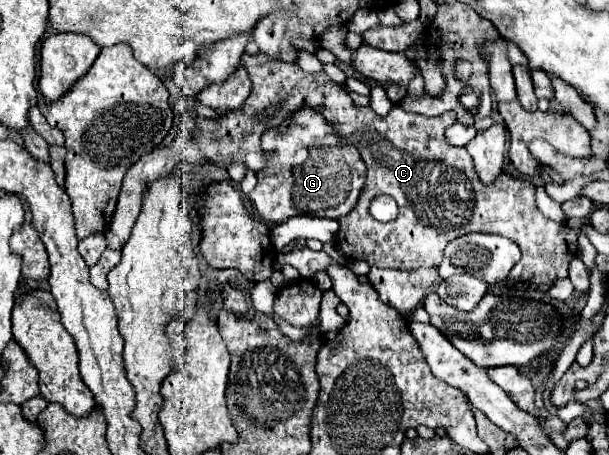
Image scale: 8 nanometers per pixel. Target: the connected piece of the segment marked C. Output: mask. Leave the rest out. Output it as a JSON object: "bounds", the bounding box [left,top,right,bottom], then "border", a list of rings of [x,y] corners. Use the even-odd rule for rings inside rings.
{"bounds":[105,55,579,285],"border":[[[243,55],[241,65],[245,67],[245,71],[251,77],[251,93],[245,99],[241,109],[225,113],[225,115],[215,117],[215,119],[199,117],[197,119],[197,127],[199,127],[197,133],[181,131],[169,147],[153,149],[151,153],[143,155],[139,159],[139,163],[135,163],[129,169],[129,173],[125,175],[125,183],[123,183],[119,201],[117,201],[117,209],[115,209],[113,219],[111,219],[111,223],[105,231],[109,249],[121,251],[123,245],[127,243],[127,239],[131,237],[131,229],[137,221],[139,211],[141,211],[141,195],[143,195],[145,187],[149,185],[149,181],[159,179],[161,175],[169,173],[175,165],[179,165],[183,161],[199,163],[203,159],[217,161],[223,167],[231,159],[237,159],[237,161],[243,161],[247,165],[247,169],[259,171],[261,167],[267,165],[267,157],[269,157],[261,149],[261,135],[265,133],[265,129],[277,129],[285,123],[285,119],[289,119],[299,109],[311,107],[325,117],[325,121],[335,129],[335,133],[345,143],[353,145],[361,153],[361,157],[367,165],[367,177],[365,177],[365,187],[361,191],[361,199],[355,205],[355,209],[349,215],[345,215],[345,219],[339,221],[341,227],[339,227],[339,235],[335,239],[337,247],[345,253],[345,257],[349,261],[363,259],[369,265],[389,267],[389,269],[399,269],[399,271],[417,271],[421,267],[435,267],[441,261],[441,251],[445,249],[445,245],[449,241],[453,241],[455,237],[461,237],[465,233],[479,231],[479,233],[505,235],[507,239],[511,239],[513,243],[517,243],[521,247],[521,259],[509,273],[511,283],[533,281],[537,285],[543,285],[543,283],[553,283],[559,277],[567,277],[567,267],[569,267],[571,259],[577,255],[579,229],[569,229],[567,223],[555,223],[555,221],[543,217],[539,213],[539,209],[535,207],[535,185],[533,183],[527,183],[523,179],[513,179],[511,175],[501,173],[491,185],[485,185],[477,177],[473,157],[467,153],[467,149],[465,147],[453,147],[445,141],[445,135],[443,135],[445,129],[451,127],[457,121],[457,115],[453,111],[443,113],[441,117],[425,117],[425,115],[409,113],[401,105],[393,105],[389,115],[379,117],[371,107],[355,105],[353,99],[349,97],[349,93],[343,89],[343,85],[327,79],[327,75],[323,71],[321,73],[305,73],[295,63],[265,59],[265,55]],[[383,193],[393,197],[399,205],[397,219],[393,219],[389,223],[373,221],[373,217],[369,215],[371,201],[377,195],[383,195]]]}

